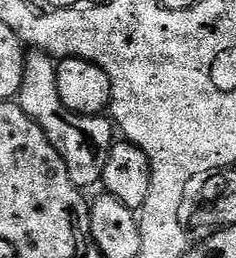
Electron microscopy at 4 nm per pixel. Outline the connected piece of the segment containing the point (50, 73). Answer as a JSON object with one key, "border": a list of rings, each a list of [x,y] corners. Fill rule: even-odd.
{"border":[[[30,49],[25,56],[23,68],[23,84],[16,101],[43,128],[43,132],[55,144],[59,156],[69,169],[69,175],[75,185],[82,188],[97,186],[103,176],[103,168],[107,168],[107,156],[115,141],[115,126],[108,117],[95,114],[76,114],[63,104],[63,96],[59,96],[57,83],[57,62],[44,50]]]}

